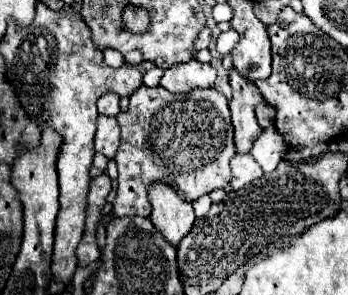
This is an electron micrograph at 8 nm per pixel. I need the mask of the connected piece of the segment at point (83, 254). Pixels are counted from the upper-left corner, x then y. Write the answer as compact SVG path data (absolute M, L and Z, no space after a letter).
M95 232L91 234L83 234L83 240L81 244L77 246L77 260L79 260L79 266L87 266L95 260L101 258L101 252L99 248L95 246Z

